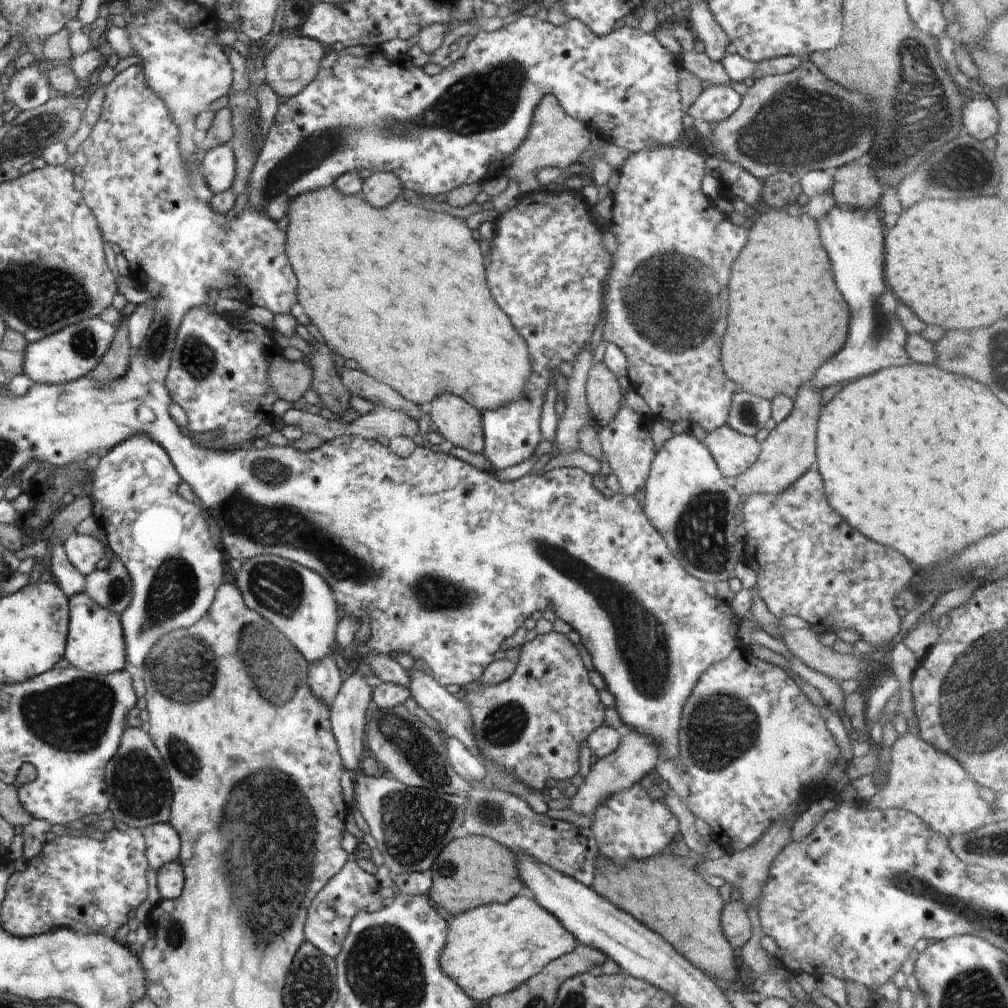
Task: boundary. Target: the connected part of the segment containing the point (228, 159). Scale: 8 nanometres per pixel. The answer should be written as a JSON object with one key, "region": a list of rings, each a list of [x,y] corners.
{"region":[[[229,144],[218,145],[201,156],[199,171],[212,195],[226,192],[233,185],[236,159]]]}

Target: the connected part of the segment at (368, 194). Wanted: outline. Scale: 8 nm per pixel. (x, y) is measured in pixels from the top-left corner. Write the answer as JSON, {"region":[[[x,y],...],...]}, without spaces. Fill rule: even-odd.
{"region":[[[374,171],[363,179],[361,193],[373,207],[381,209],[396,200],[403,190],[403,184],[394,173]]]}

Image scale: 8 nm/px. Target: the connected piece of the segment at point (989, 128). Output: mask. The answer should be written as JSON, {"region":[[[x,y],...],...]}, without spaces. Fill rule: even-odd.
{"region":[[[993,99],[966,100],[961,110],[961,126],[964,134],[970,134],[979,141],[994,137],[999,127],[999,114]]]}

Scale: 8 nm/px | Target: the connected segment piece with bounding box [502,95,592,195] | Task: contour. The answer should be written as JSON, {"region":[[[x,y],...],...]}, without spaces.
{"region":[[[543,96],[536,107],[528,136],[515,152],[503,162],[502,166],[506,166],[506,168],[502,168],[502,172],[508,178],[517,180],[521,195],[539,190],[539,183],[537,178],[532,175],[532,172],[536,168],[545,168],[547,166],[561,167],[565,170],[571,164],[579,162],[580,154],[589,150],[591,137],[592,130],[580,119],[566,114],[555,96]]]}

